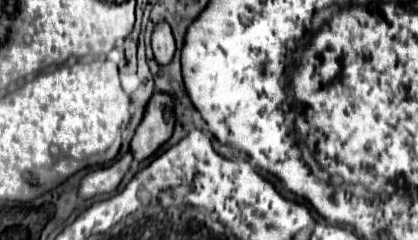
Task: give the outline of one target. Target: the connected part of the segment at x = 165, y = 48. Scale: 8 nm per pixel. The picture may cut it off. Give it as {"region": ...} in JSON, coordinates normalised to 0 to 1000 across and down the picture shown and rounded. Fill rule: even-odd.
{"region":[[[378,92],[364,133],[364,208],[378,250],[378,267],[402,267],[421,217],[416,150],[402,92]]]}

